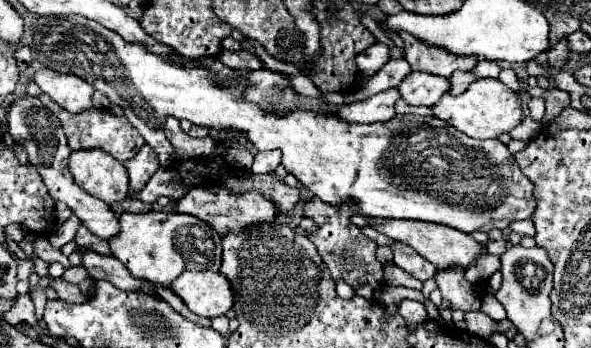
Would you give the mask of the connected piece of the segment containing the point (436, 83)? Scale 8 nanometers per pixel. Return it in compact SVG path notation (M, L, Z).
M411 72L401 80L397 90L411 106L433 106L449 90L449 80L427 72Z

